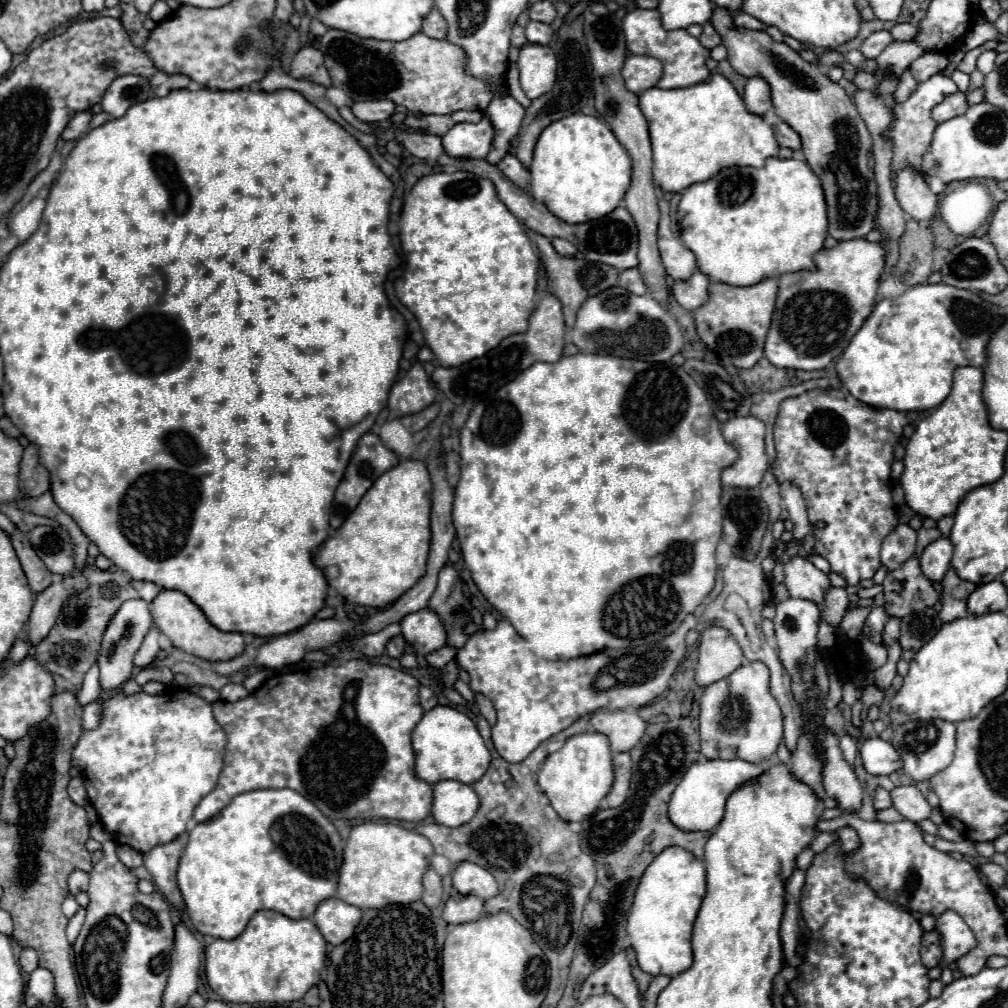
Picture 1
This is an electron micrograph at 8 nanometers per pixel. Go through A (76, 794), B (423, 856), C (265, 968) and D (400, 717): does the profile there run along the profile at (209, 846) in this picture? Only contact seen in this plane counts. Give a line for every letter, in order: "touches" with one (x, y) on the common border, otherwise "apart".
A: apart
B: touches (340, 867)
C: touches (251, 918)
D: touches (273, 788)

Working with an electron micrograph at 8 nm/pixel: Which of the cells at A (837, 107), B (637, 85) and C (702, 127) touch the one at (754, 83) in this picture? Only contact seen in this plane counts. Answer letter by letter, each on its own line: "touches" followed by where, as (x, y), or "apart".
A: touches (769, 88)
B: apart
C: touches (749, 110)

